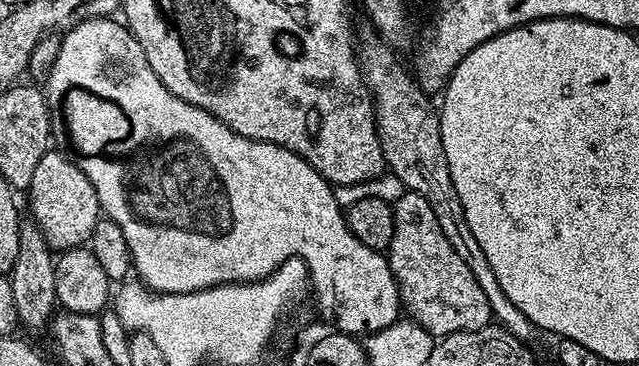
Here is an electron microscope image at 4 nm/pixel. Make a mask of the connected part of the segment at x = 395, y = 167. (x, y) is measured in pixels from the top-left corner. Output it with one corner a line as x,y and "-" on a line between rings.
369,31
365,38
355,45
357,66
361,78
373,97
373,109
377,113
377,134
381,140
385,163
390,174
397,176
410,193
423,195
427,203
431,203
431,211
435,211
435,219
439,219
439,227
443,227
443,235
447,235
447,243
455,247
459,259
471,267
471,275
475,275
475,283
487,295
487,303
493,312
492,320
501,325
515,339
532,342
535,327
499,284
495,271
491,271
491,263
487,263
487,255
483,255
483,247
475,240
471,226
467,223
467,215
463,215
463,203
459,203
459,195
455,191
455,183
451,183
451,167
447,167
447,155
443,155
443,135
441,134
440,112
428,101
426,90
397,62
390,42
382,39
376,32

